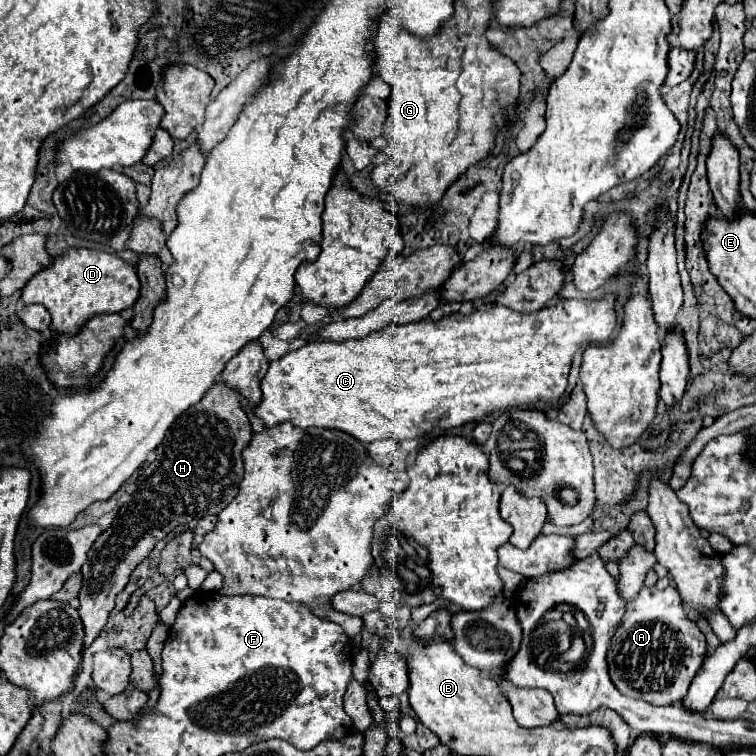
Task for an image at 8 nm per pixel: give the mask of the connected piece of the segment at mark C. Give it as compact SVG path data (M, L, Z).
M605 294L599 300L559 300L553 306L547 306L543 310L531 312L531 314L523 314L523 312L515 312L507 306L495 306L489 310L475 310L469 316L461 316L461 314L453 314L447 316L439 322L433 320L421 320L421 322L413 322L413 324L405 324L405 326L387 326L379 332L369 334L367 338L361 340L345 340L345 342L313 342L313 344L303 344L299 350L289 352L287 356L271 362L269 372L265 374L265 378L261 380L261 390L263 390L263 400L255 410L255 416L259 416L267 426L275 426L281 424L285 420L293 422L293 426L299 428L335 428L341 432L347 432L351 436L355 436L361 442L375 442L375 440L383 440L383 438L393 438L397 442L403 440L415 440L415 438L423 438L429 436L435 430L449 430L449 428L459 428L467 422L477 422L483 420L485 416L493 414L493 412L503 412L503 410L511 410L511 408L531 408L531 406L551 406L557 400L563 398L563 392L567 388L567 378L569 378L569 368L573 362L575 352L583 346L583 344L607 344L609 336L613 332L613 328L617 326L617 312L615 312L615 296L613 294Z

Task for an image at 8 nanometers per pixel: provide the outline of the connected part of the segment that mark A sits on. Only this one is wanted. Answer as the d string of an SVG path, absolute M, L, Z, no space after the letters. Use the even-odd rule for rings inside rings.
M643 586L611 638L607 652L609 674L615 688L629 696L647 700L649 704L671 706L685 698L691 680L705 660L705 636L687 616L681 598L673 586L665 590Z

